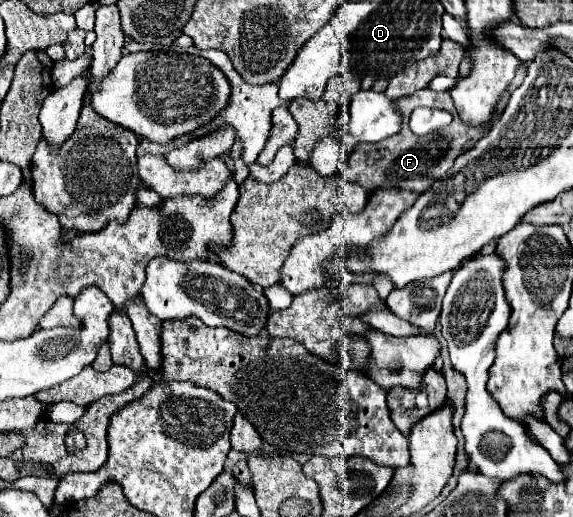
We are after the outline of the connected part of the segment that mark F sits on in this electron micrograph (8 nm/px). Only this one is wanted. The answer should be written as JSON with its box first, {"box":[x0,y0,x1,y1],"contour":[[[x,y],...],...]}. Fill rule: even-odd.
{"box":[342,89,492,193],"contour":[[[422,89],[416,91],[408,97],[402,97],[396,101],[398,109],[404,113],[404,127],[398,135],[372,143],[372,145],[364,145],[360,143],[356,147],[356,151],[352,153],[352,157],[348,159],[348,165],[344,165],[342,175],[348,177],[348,181],[352,183],[360,183],[368,193],[378,189],[378,187],[404,187],[416,193],[424,193],[428,191],[436,179],[444,177],[444,173],[448,173],[448,169],[452,167],[452,161],[460,155],[466,153],[466,149],[470,149],[480,137],[484,137],[484,133],[488,133],[488,129],[492,129],[492,123],[488,125],[472,125],[472,129],[468,129],[468,125],[464,125],[464,121],[460,121],[460,117],[456,117],[456,109],[452,105],[452,97],[448,91],[444,93],[434,93],[430,89]],[[438,97],[444,97],[440,103]],[[416,105],[434,105],[436,109],[446,109],[452,115],[452,123],[446,129],[428,133],[426,137],[416,137],[412,135],[412,131],[408,129],[408,117],[410,111]]]}

